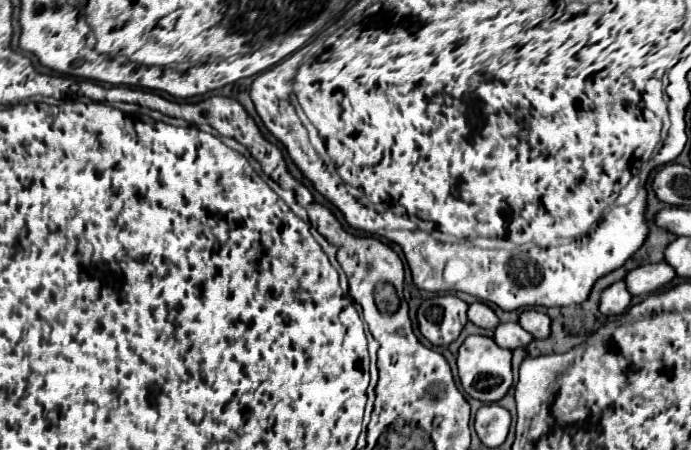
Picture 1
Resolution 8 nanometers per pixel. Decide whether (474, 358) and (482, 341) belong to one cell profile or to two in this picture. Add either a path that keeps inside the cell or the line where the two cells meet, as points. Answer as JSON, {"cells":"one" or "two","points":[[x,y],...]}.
{"cells":"one","points":[[478,350]]}

